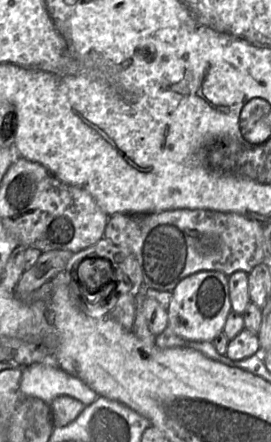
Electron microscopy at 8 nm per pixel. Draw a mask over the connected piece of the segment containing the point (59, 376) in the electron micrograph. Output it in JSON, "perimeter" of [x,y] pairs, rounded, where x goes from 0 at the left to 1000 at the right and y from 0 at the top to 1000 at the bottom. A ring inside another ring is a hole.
{"perimeter":[[[192,810],[188,817],[166,821],[125,821],[81,830],[74,885],[85,896],[144,900],[177,916],[214,896],[266,898],[317,919],[343,912],[365,898],[347,882],[292,855],[255,848],[207,828]]]}

